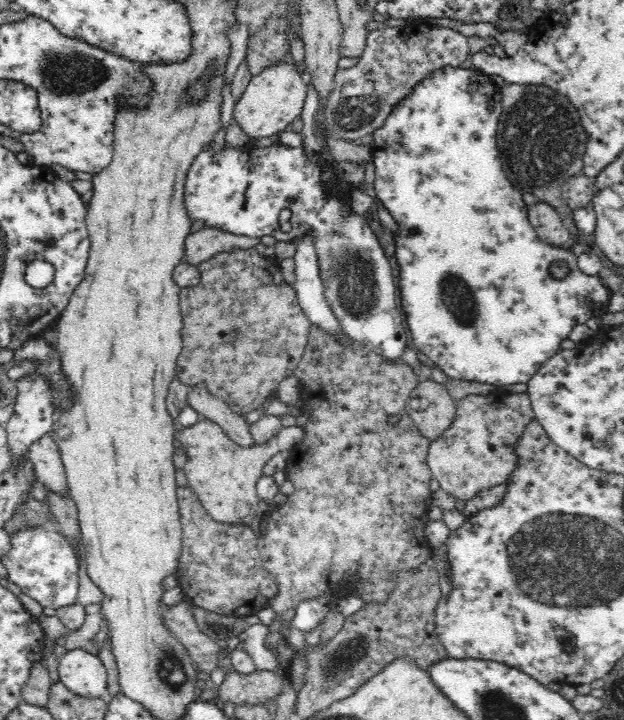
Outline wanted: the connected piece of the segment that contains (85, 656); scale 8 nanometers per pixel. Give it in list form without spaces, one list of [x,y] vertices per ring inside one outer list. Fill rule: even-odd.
[[[81,647],[66,651],[58,660],[59,679],[70,690],[108,699],[106,668],[98,655]]]

